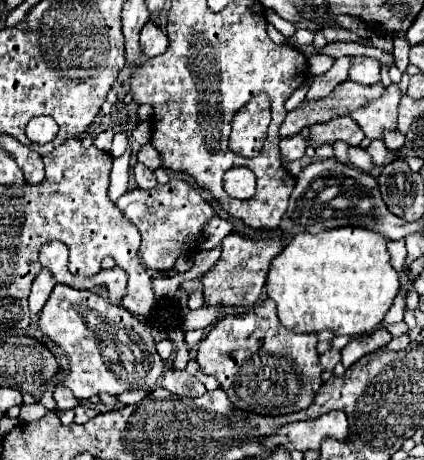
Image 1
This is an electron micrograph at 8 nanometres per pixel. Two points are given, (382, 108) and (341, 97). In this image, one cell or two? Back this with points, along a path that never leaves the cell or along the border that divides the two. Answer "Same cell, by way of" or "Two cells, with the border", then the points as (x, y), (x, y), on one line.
Two cells, with the border (350, 115), (352, 112), (354, 112), (354, 110), (361, 108), (364, 104), (370, 103), (372, 100), (378, 99), (380, 96), (382, 96), (385, 88)

